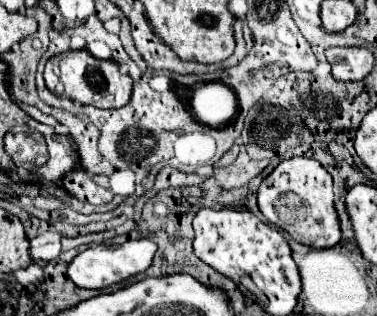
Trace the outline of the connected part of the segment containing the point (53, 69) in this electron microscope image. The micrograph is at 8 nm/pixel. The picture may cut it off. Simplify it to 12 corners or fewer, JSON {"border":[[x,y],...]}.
{"border":[[86,49],[52,57],[44,69],[54,95],[120,109],[130,75]]}

